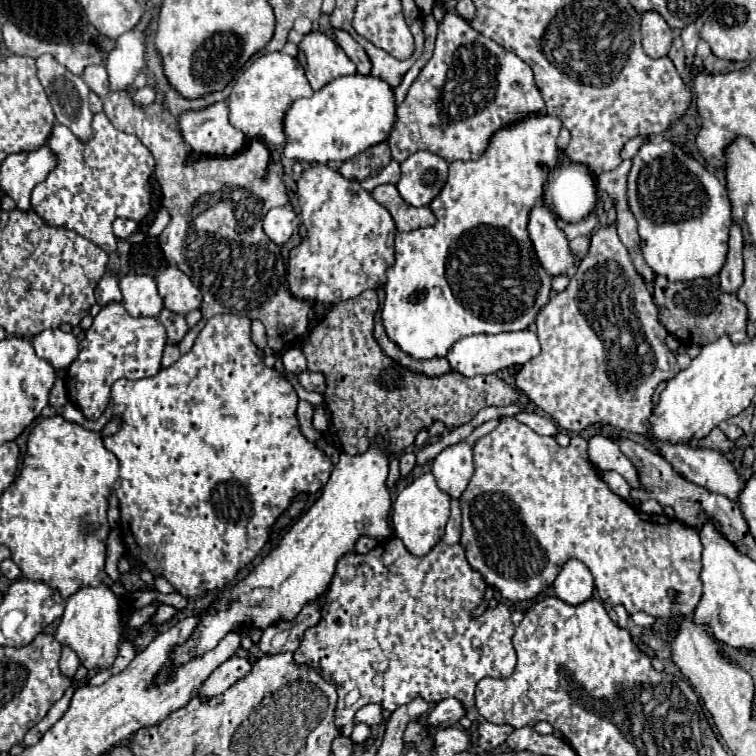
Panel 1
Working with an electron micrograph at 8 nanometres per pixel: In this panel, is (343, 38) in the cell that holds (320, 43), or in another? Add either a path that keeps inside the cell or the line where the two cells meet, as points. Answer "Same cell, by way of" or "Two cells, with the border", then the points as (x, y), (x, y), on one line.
Two cells, with the border (334, 38), (337, 46), (340, 46), (346, 53), (346, 56), (356, 65), (357, 73)

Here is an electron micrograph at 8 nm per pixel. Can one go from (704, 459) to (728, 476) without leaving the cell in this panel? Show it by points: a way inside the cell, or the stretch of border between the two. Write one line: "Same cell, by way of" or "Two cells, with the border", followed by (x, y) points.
Same cell, by way of (714, 471)

